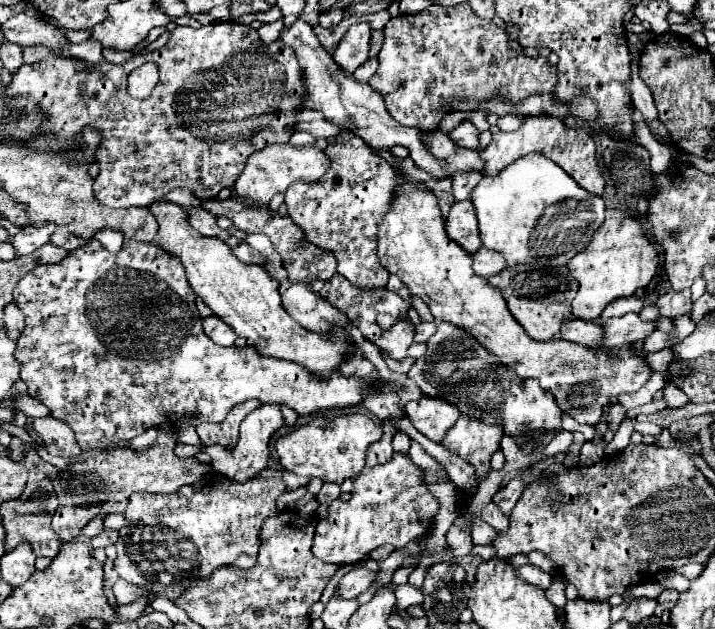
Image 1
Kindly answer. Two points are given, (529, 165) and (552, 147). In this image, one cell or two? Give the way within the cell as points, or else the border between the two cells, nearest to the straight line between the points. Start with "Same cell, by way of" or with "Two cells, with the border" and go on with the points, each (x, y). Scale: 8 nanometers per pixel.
Two cells, with the border (502, 170), (511, 163), (514, 163), (518, 158), (530, 155), (531, 153), (541, 152), (566, 172)

